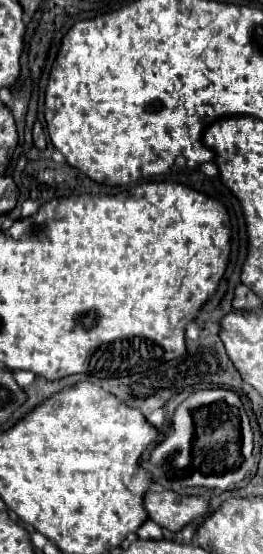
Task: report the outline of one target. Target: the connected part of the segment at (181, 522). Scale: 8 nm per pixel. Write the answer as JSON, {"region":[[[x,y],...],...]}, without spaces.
{"region":[[[152,489],[146,493],[146,509],[152,521],[178,533],[190,521],[206,517],[210,513],[210,503],[194,495],[186,497],[168,489]]]}

